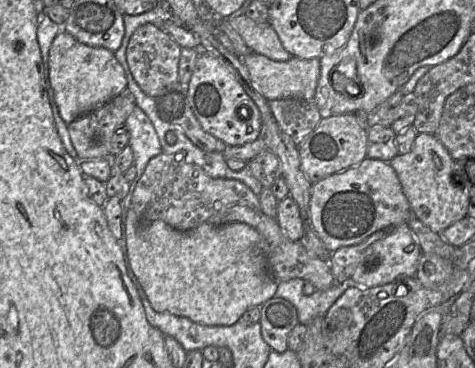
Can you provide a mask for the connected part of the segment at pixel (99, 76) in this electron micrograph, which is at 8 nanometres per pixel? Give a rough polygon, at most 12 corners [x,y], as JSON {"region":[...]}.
{"region":[[65,30],[49,71],[67,125],[127,88],[113,52]]}

